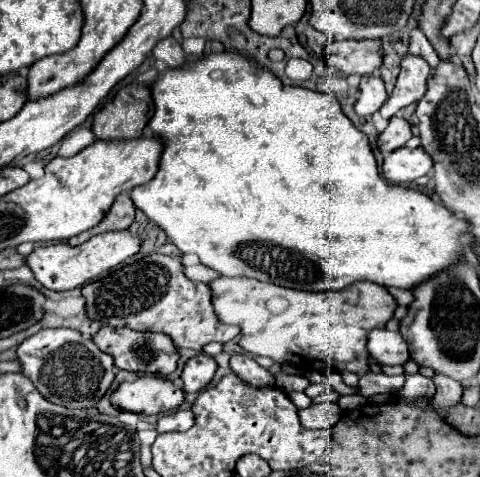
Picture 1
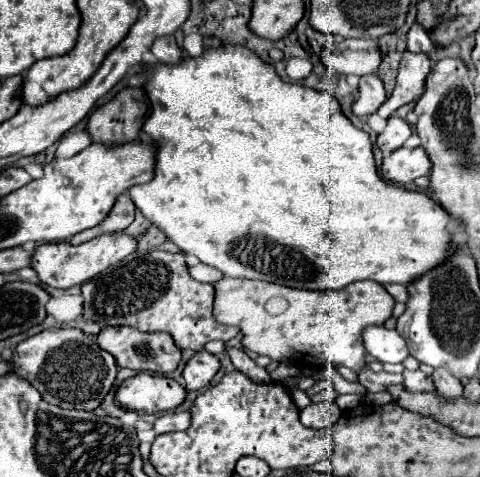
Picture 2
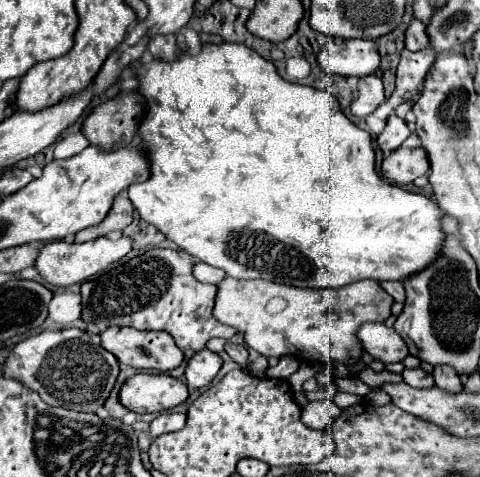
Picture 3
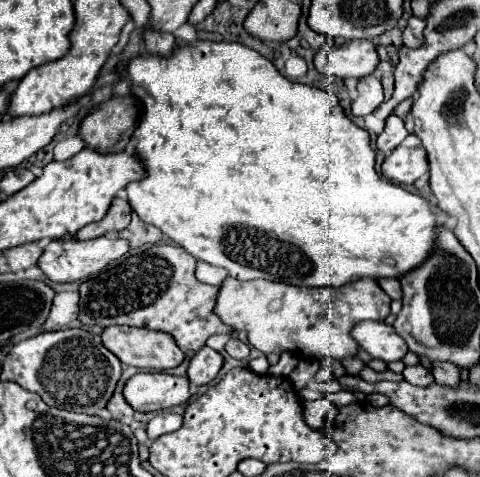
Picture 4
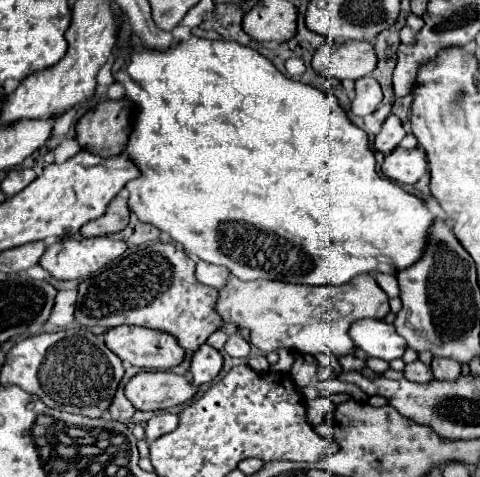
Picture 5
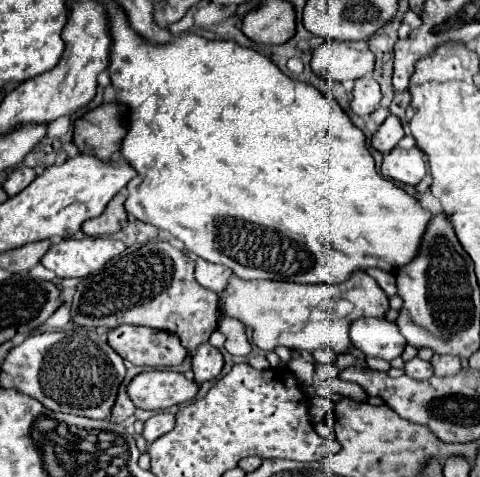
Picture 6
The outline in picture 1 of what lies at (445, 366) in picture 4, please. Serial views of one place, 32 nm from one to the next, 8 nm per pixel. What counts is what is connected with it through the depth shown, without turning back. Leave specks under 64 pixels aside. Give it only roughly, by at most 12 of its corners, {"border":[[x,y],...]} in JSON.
{"border":[[434,374],[438,410],[460,402],[462,384],[446,374]]}

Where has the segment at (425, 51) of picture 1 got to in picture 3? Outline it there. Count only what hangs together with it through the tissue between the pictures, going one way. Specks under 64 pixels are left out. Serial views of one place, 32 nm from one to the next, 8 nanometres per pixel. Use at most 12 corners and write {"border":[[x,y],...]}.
{"border":[[412,18],[406,30],[408,50],[428,46],[426,26]]}

